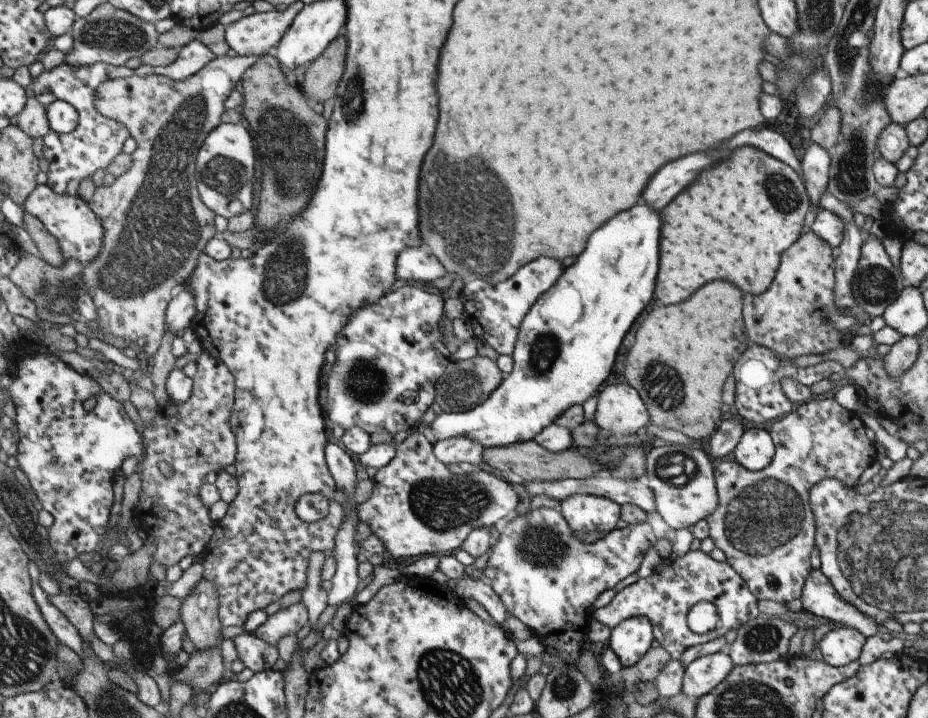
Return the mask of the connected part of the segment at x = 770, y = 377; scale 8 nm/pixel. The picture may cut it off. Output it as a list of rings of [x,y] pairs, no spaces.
[[[749,344],[748,348],[745,348],[739,354],[732,369],[735,380],[734,405],[737,410],[736,417],[747,427],[756,426],[757,424],[763,425],[768,420],[783,417],[792,410],[792,403],[781,390],[781,379],[796,380],[809,387],[823,379],[841,377],[844,372],[845,370],[841,367],[841,364],[831,360],[825,360],[807,368],[797,367],[792,362],[789,363],[787,360],[780,360],[775,357],[771,350],[763,346]]]

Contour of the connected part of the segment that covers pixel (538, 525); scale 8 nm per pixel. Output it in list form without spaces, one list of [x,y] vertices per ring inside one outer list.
[[[553,508],[527,510],[526,514],[516,516],[507,522],[505,529],[495,545],[491,544],[489,558],[483,571],[483,579],[491,590],[499,596],[503,608],[527,627],[543,647],[553,648],[553,655],[575,667],[581,646],[586,640],[587,624],[592,618],[593,600],[603,591],[612,589],[626,576],[635,573],[649,547],[655,545],[655,536],[647,523],[629,524],[624,528],[615,528],[593,544],[579,542],[572,536],[567,522],[560,512]]]

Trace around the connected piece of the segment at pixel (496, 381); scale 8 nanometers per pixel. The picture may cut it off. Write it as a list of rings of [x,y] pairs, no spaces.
[[[473,356],[469,360],[451,360],[443,375],[438,379],[434,402],[443,413],[463,413],[482,404],[502,382],[504,374],[499,371],[493,360],[483,356]]]

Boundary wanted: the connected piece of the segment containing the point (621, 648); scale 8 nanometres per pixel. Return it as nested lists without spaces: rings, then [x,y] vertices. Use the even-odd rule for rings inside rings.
[[[629,616],[611,628],[605,644],[619,658],[621,667],[631,667],[649,648],[653,640],[651,624],[645,616]]]

